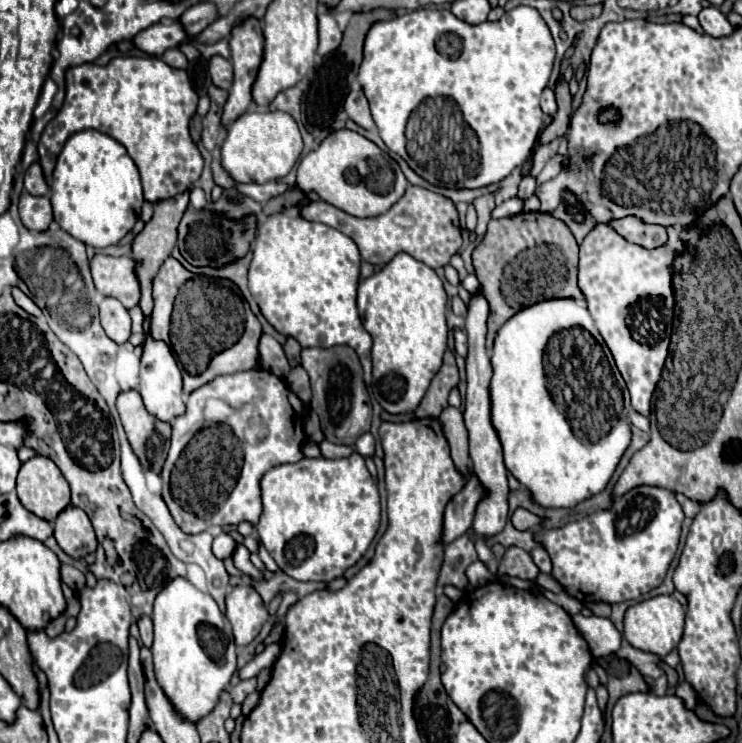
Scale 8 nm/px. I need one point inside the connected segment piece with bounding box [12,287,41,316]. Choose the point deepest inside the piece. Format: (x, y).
(24, 301)

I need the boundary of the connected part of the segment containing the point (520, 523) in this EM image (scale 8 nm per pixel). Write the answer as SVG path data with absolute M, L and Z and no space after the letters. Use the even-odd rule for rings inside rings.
M517 508L511 516L511 522L517 530L535 530L543 522L543 518L539 518L537 514L531 514L525 508Z

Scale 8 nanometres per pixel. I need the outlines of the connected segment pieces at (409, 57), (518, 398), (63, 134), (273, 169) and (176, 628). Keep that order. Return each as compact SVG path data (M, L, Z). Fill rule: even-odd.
M517 6L509 12L505 12L499 20L495 20L495 22L485 20L481 24L467 24L465 20L459 20L457 16L453 16L449 10L419 8L409 14L397 16L393 20L375 22L369 28L369 34L367 34L365 46L363 46L363 62L361 62L357 78L359 78L365 98L369 102L371 116L377 124L379 136L385 142L385 146L391 152L399 154L415 170L415 174L419 174L429 184L435 184L441 188L463 190L463 188L481 188L481 186L501 182L505 176L511 174L511 170L515 170L529 158L529 154L537 142L539 130L543 128L543 112L539 108L539 98L541 98L543 88L549 82L553 62L555 62L555 42L553 42L551 30L545 24L545 20L541 18L541 14L531 6Z
M545 300L545 302L537 302L537 306L529 306L529 308L521 310L521 314L515 314L513 318L509 318L505 322L505 326L501 326L501 330L497 332L497 338L495 338L495 346L493 346L493 354L491 354L491 364L493 364L493 380L491 380L491 404L493 406L491 406L491 420L493 420L493 426L495 426L497 434L499 434L499 438L501 438L501 444L503 444L503 456L505 456L507 470L521 484L525 484L529 488L529 492L533 494L533 498L541 506L545 506L545 508L561 508L561 506L571 508L577 502L583 502L583 500L591 498L593 494L599 494L607 486L607 482L609 482L611 474L615 472L615 468L617 468L617 464L619 464L625 448L631 442L629 424L623 420L627 416L627 412L629 412L629 406L625 408L625 400L623 400L623 396L629 396L627 390L625 390L625 380L621 378L617 366L613 364L613 356L611 356L609 348L605 346L605 342L603 340L599 342L597 338L593 338L591 332L593 332L593 318L589 316L585 302L579 302L579 300ZM545 370L547 370L549 390L551 390L551 394L553 394L555 404L559 406L559 410L557 410L557 406L553 406L553 398L549 398L549 390L545 390Z
M129 56L129 58L113 58L107 66L97 66L97 64L73 66L65 72L65 82L67 82L65 102L61 110L57 112L57 116L45 126L39 140L39 162L43 166L43 174L47 182L51 180L55 160L65 140L75 132L93 128L103 134L109 134L111 138L115 138L119 144L125 146L127 154L139 168L145 200L149 202L165 200L181 192L189 192L193 188L193 182L201 176L201 170L203 170L203 156L189 136L189 120L195 114L199 96L191 88L191 82L185 70L171 68L161 58L131 58Z
M251 112L241 114L235 122L231 122L231 126L227 126L227 136L219 150L221 166L235 182L263 184L289 174L301 156L303 142L295 120L287 112Z
M173 578L161 588L151 618L155 626L151 652L157 682L173 702L175 710L183 718L197 722L215 708L219 694L237 670L231 626L221 614L217 602L187 578Z

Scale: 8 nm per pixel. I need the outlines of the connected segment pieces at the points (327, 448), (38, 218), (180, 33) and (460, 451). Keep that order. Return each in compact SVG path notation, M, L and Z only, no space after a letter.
M323 440L319 444L319 448L321 448L323 458L343 458L343 456L349 456L353 452L353 448L349 448L349 446L337 446L337 444L331 444L327 440Z
M23 192L19 198L19 216L29 230L47 230L53 220L49 196L33 196L29 192Z
M179 22L171 24L171 26L163 26L163 24L153 24L145 30L141 30L135 38L133 44L151 56L161 56L167 48L175 48L179 46L179 42L183 42L185 38L185 30Z
M445 408L441 414L439 414L439 422L443 426L443 434L449 442L449 448L451 448L451 458L457 466L459 472L463 472L465 476L467 474L467 458L469 458L469 444L467 444L467 428L465 428L465 422L463 422L463 414L459 408Z

